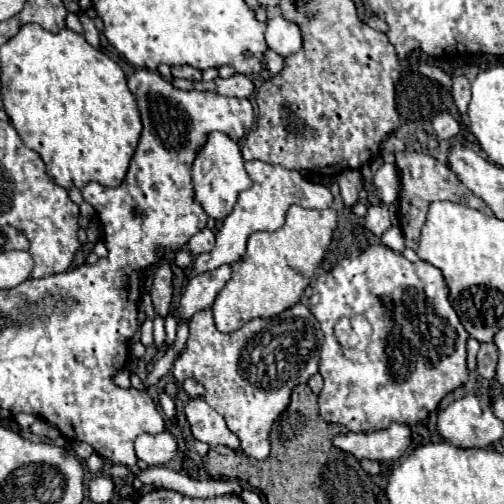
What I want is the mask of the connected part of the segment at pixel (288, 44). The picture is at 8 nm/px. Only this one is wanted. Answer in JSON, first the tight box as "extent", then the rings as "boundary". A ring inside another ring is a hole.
{"extent":[266,16,302,56],"boundary":[[[276,16],[268,20],[266,28],[266,44],[280,56],[290,56],[302,48],[302,36],[298,24],[292,24],[284,16]]]}

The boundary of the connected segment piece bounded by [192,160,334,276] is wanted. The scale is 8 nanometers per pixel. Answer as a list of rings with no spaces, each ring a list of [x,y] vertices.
[[[250,160],[244,166],[246,166],[246,172],[252,178],[254,186],[250,190],[240,192],[232,214],[222,220],[222,228],[216,234],[214,250],[208,254],[196,256],[194,266],[192,266],[192,276],[206,272],[206,270],[214,270],[222,264],[238,262],[246,252],[248,236],[258,230],[278,230],[284,224],[286,210],[292,204],[298,204],[302,208],[318,208],[320,210],[320,208],[328,208],[334,200],[330,188],[326,188],[322,184],[308,182],[298,170],[286,170],[284,166],[272,166],[262,160]]]

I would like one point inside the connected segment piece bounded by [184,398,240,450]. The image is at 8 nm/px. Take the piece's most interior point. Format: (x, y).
(207, 425)

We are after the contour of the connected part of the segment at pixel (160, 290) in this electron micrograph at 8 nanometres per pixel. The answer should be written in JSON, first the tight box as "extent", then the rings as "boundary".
{"extent":[150,262,174,318],"boundary":[[[162,262],[162,264],[156,268],[154,284],[152,284],[152,290],[150,290],[154,308],[156,308],[156,312],[158,312],[162,318],[166,318],[168,312],[170,312],[172,292],[174,292],[174,288],[172,288],[172,270],[170,270],[170,264],[168,264],[168,262]]]}

